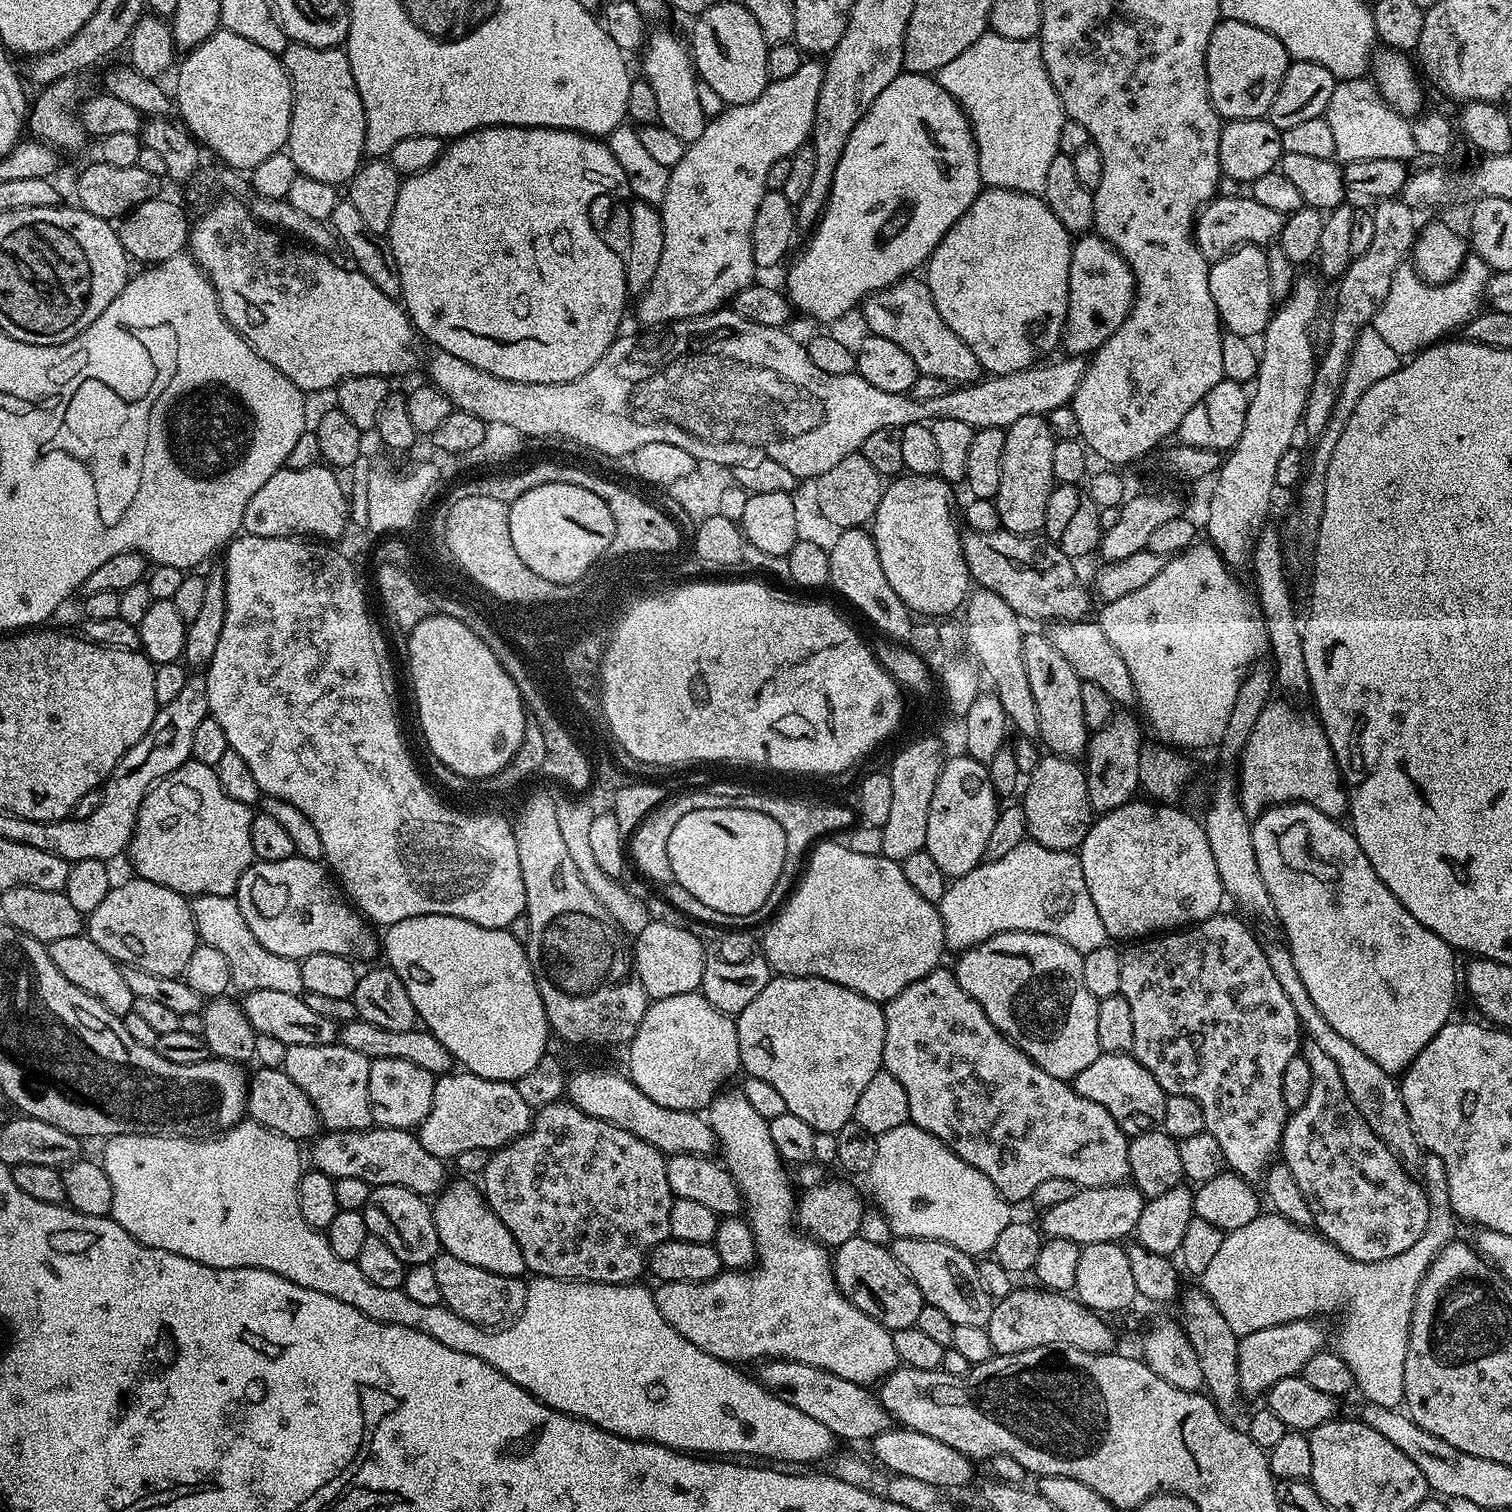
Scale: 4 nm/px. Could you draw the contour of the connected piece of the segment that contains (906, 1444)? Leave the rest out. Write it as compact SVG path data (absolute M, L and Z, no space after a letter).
M891 1426L884 1433L872 1438L870 1446L873 1452L871 1455L879 1467L897 1476L930 1482L930 1486L938 1486L945 1490L966 1487L976 1472L977 1465L971 1456L951 1449L945 1442L936 1438L930 1438L930 1434L918 1434L918 1430L910 1430L903 1426Z

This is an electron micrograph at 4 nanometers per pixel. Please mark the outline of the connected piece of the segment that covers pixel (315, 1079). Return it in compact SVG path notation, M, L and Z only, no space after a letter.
M297 1044L288 1045L286 1050L286 1062L283 1070L287 1076L294 1078L294 1082L299 1089L305 1091L306 1098L310 1098L310 1102L314 1102L316 1113L320 1115L321 1125L329 1132L362 1132L366 1128L373 1127L374 1121L372 1118L372 1111L370 1110L370 1066L372 1061L366 1058L366 1054L358 1054L354 1050L350 1050L345 1044L323 1044L322 1046L298 1046Z

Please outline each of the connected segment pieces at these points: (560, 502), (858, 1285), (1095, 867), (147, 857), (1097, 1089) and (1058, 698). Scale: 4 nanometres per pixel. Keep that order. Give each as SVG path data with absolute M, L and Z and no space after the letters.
M537 488L513 508L512 537L524 560L540 575L566 583L579 576L596 552L618 536L618 527L609 520L609 513L610 508L578 488Z
M861 1234L842 1242L832 1256L832 1273L841 1294L862 1314L874 1318L883 1328L910 1328L918 1322L918 1310L925 1304L918 1286L898 1266L891 1251Z
M1129 802L1127 804L1123 804L1122 806L1118 806L1114 810L1110 810L1109 812L1103 813L1093 823L1092 827L1088 829L1088 833L1086 834L1086 838L1080 843L1080 847L1078 849L1078 855L1080 857L1080 865L1082 866L1082 878L1086 878L1086 890L1090 890L1090 898L1094 898L1094 906L1098 909L1098 918L1102 918L1102 926L1106 926L1106 934L1113 941L1115 940L1124 940L1123 942L1136 942L1141 938L1151 937L1153 934L1163 933L1165 930L1183 930L1193 924L1200 924L1206 918L1210 918L1211 916L1217 915L1221 911L1220 903L1225 903L1226 893L1224 887L1222 886L1222 882L1218 878L1218 866L1214 866L1214 854L1210 854L1210 842L1206 842L1206 834L1204 833L1204 825L1201 823L1199 819L1196 820L1192 816L1187 816L1186 813L1183 812L1182 809L1176 808L1180 806L1169 806L1167 803L1152 803L1152 802L1144 802L1148 804L1136 804L1137 802Z
M191 759L178 766L178 770L171 772L165 780L158 781L145 794L136 815L132 841L126 849L126 856L132 859L132 868L136 871L133 873L139 879L158 882L158 886L166 886L189 898L210 894L235 896L242 874L254 862L250 846L250 826L254 812L224 789L218 773L216 768Z
M1101 1052L1091 1066L1086 1066L1082 1074L1070 1081L1072 1089L1090 1102L1098 1102L1118 1122L1118 1126L1128 1137L1155 1132L1164 1123L1166 1094L1146 1066L1137 1062L1136 1057L1127 1052Z
M1029 631L1025 635L1022 662L1026 662L1030 694L1034 694L1034 702L1038 706L1039 743L1054 756L1083 757L1088 747L1090 729L1082 718L1082 690L1078 674L1074 674L1070 662L1062 658L1060 651L1048 641L1043 631Z

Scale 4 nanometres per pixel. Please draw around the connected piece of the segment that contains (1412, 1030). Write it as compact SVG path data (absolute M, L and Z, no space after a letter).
M1295 802L1273 804L1261 816L1252 820L1254 858L1258 858L1258 871L1262 873L1262 882L1266 882L1266 890L1270 890L1276 920L1284 927L1283 939L1286 941L1288 952L1314 1006L1318 1006L1319 1012L1322 1013L1322 1018L1326 1018L1326 1022L1330 1022L1330 1026L1334 1026L1334 1030L1338 1030L1342 1038L1354 1042L1354 1046L1358 1046L1358 1050L1362 1050L1366 1058L1378 1062L1382 1070L1403 1074L1414 1062L1414 1058L1422 1054L1426 1042L1430 1042L1430 1038L1434 1038L1434 1034L1438 1034L1438 1030L1442 1030L1442 1026L1446 1026L1453 1019L1452 1007L1456 1004L1456 984L1458 988L1458 968L1456 972L1458 956L1445 940L1438 938L1438 934L1426 930L1426 926L1422 926L1422 922L1418 922L1418 918L1414 918L1414 914L1410 914L1410 910L1406 910L1406 906L1402 906L1402 902L1398 902L1398 898L1390 894L1386 882L1382 882L1382 878L1374 874L1374 866L1370 866L1370 858L1362 854L1362 846L1358 846L1356 835L1345 825L1343 828L1340 823L1339 819L1322 814L1322 810L1314 810L1314 806L1309 804Z

